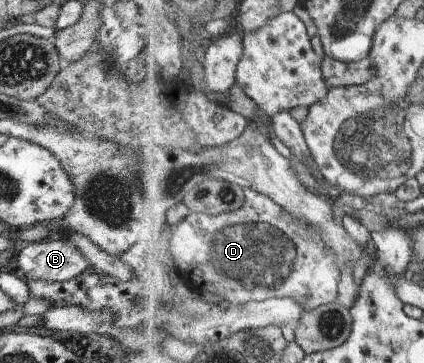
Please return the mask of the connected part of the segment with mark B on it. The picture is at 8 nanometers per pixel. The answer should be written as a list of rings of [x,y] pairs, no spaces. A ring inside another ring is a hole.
[[[58,235],[22,245],[16,266],[26,279],[50,282],[67,281],[92,269],[82,253],[67,238]]]

